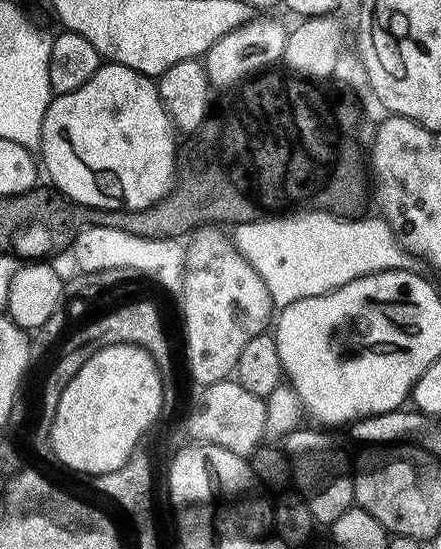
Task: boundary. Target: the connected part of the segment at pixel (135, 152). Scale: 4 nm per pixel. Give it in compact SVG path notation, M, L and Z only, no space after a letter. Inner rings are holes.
M102 62L97 71L90 74L89 79L83 81L73 91L54 94L49 100L47 113L41 118L41 146L39 148L40 158L43 160L43 167L49 170L49 175L53 178L52 186L61 192L67 200L80 205L81 207L91 207L97 211L141 211L151 204L157 203L164 197L173 186L175 178L175 156L178 154L178 144L173 144L175 128L169 121L169 115L165 112L165 107L161 104L161 98L157 92L156 82L150 76L139 73L135 69L127 69L127 65L118 63Z

